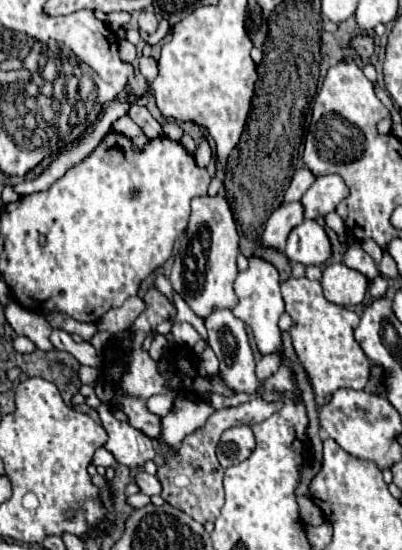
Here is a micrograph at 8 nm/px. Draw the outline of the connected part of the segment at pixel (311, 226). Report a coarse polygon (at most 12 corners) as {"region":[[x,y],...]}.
{"region":[[305,219],[287,237],[291,263],[321,265],[331,257],[325,229]]}

